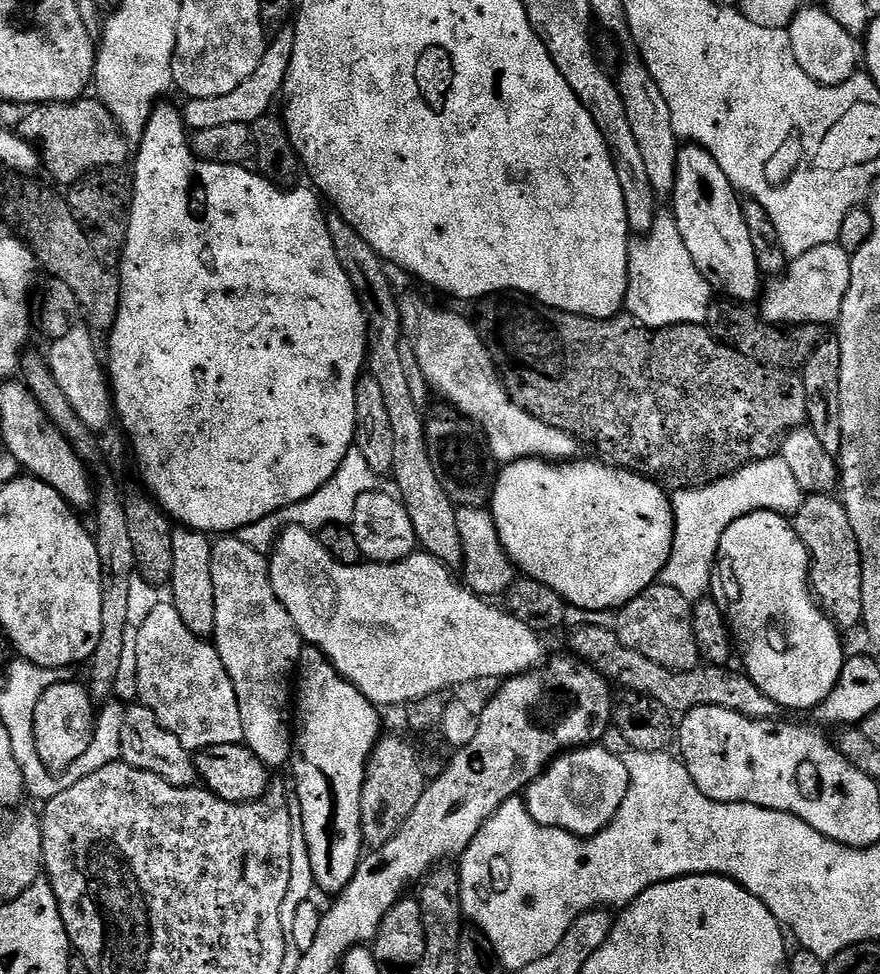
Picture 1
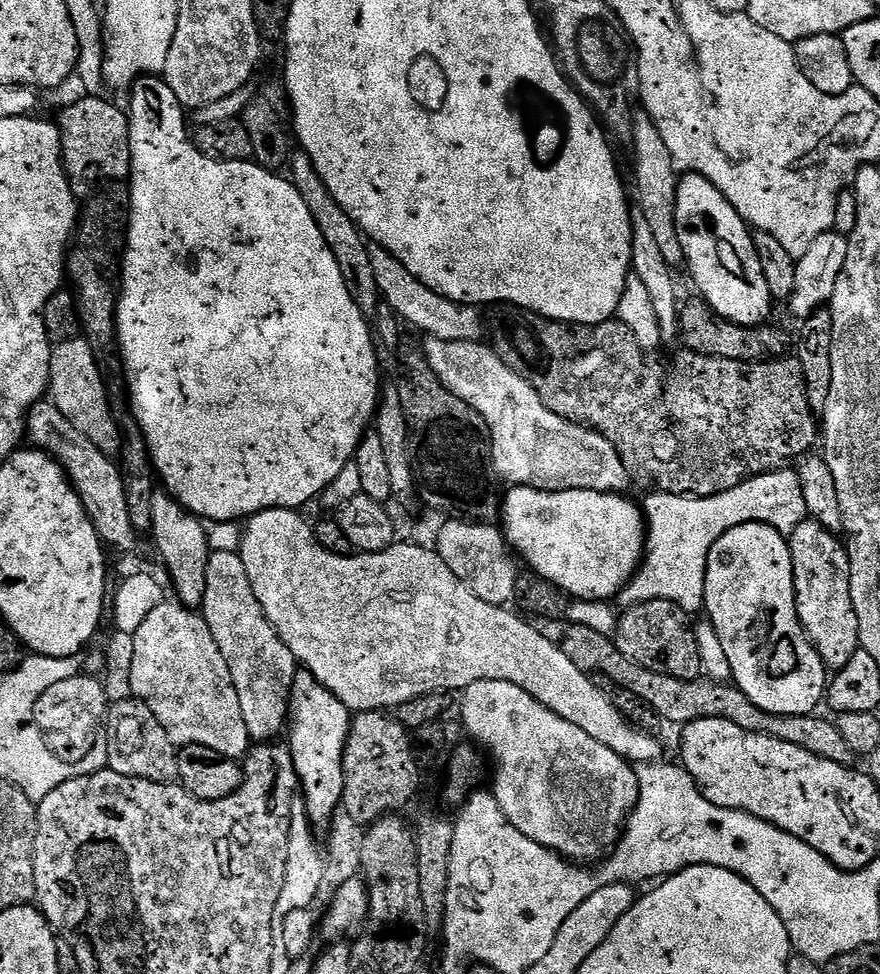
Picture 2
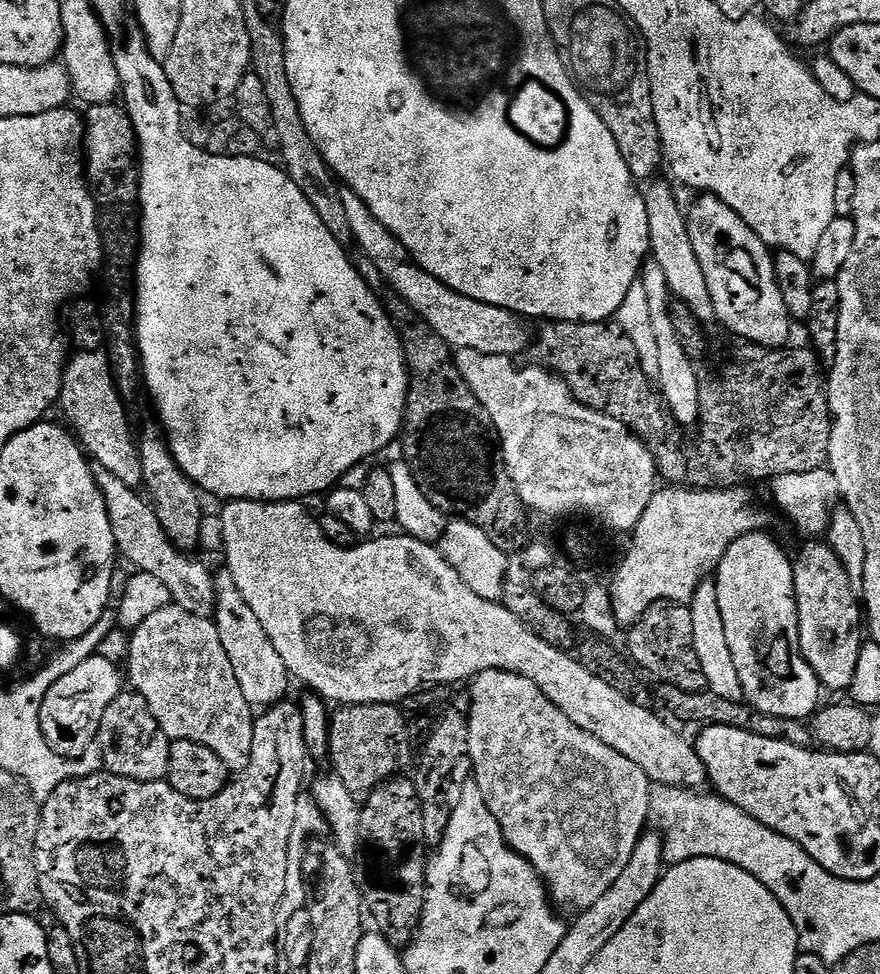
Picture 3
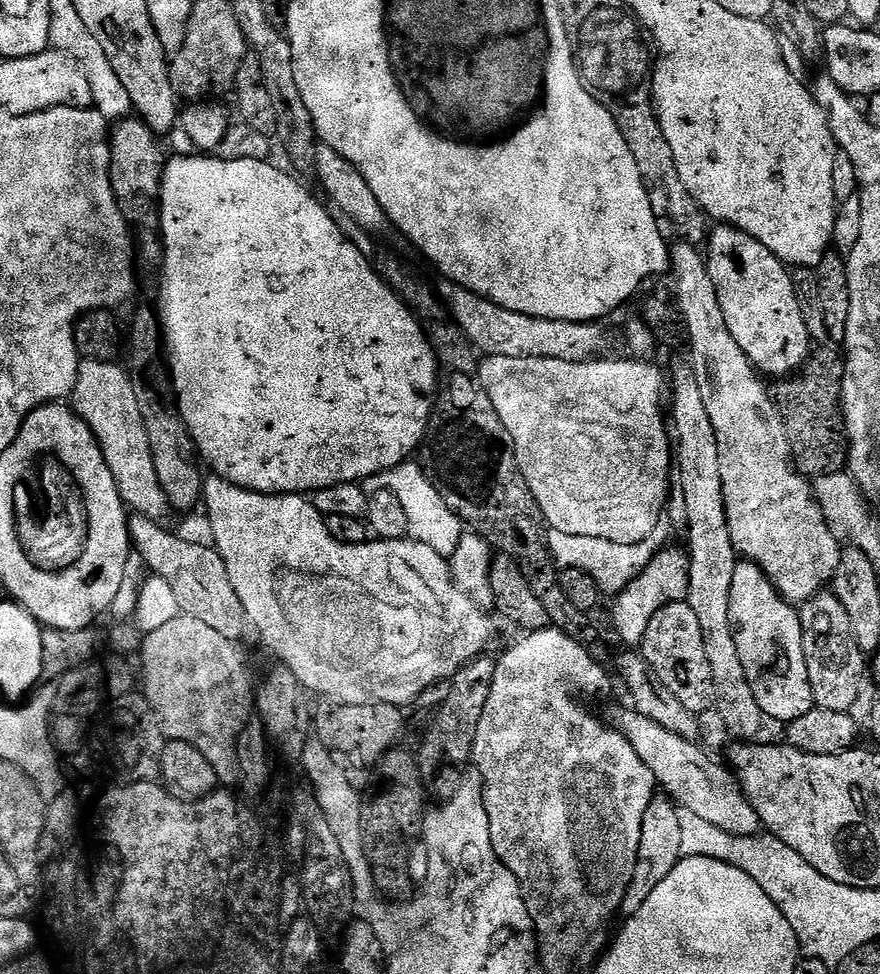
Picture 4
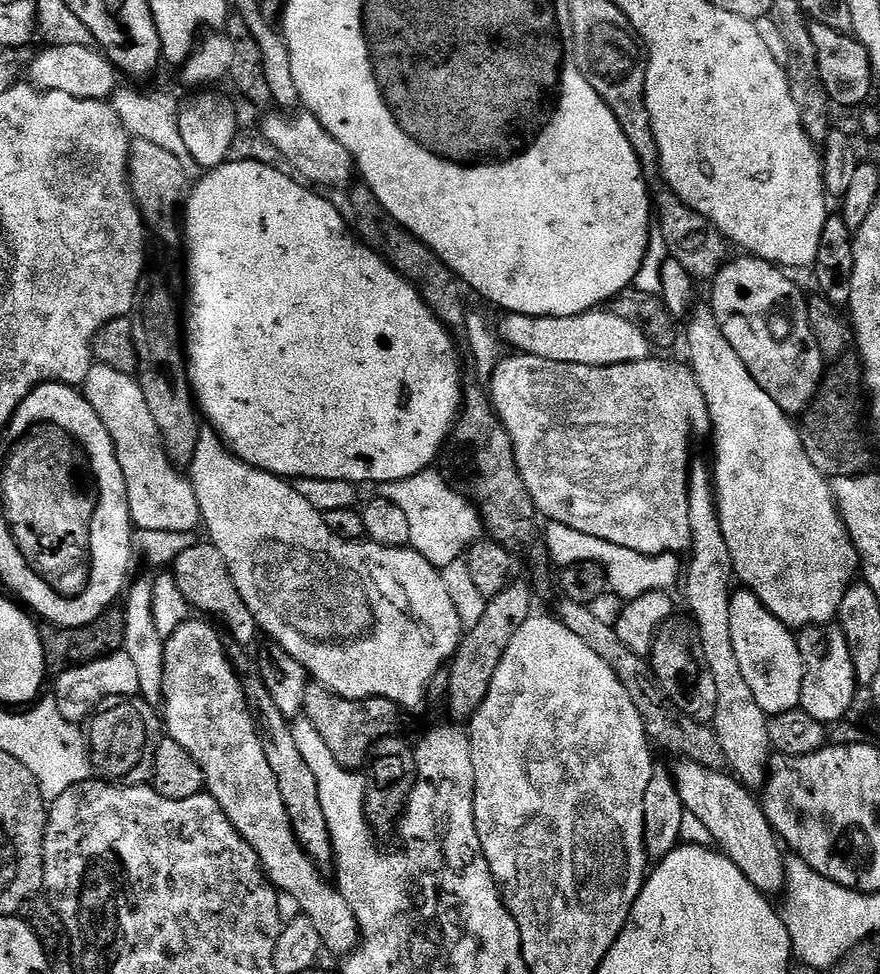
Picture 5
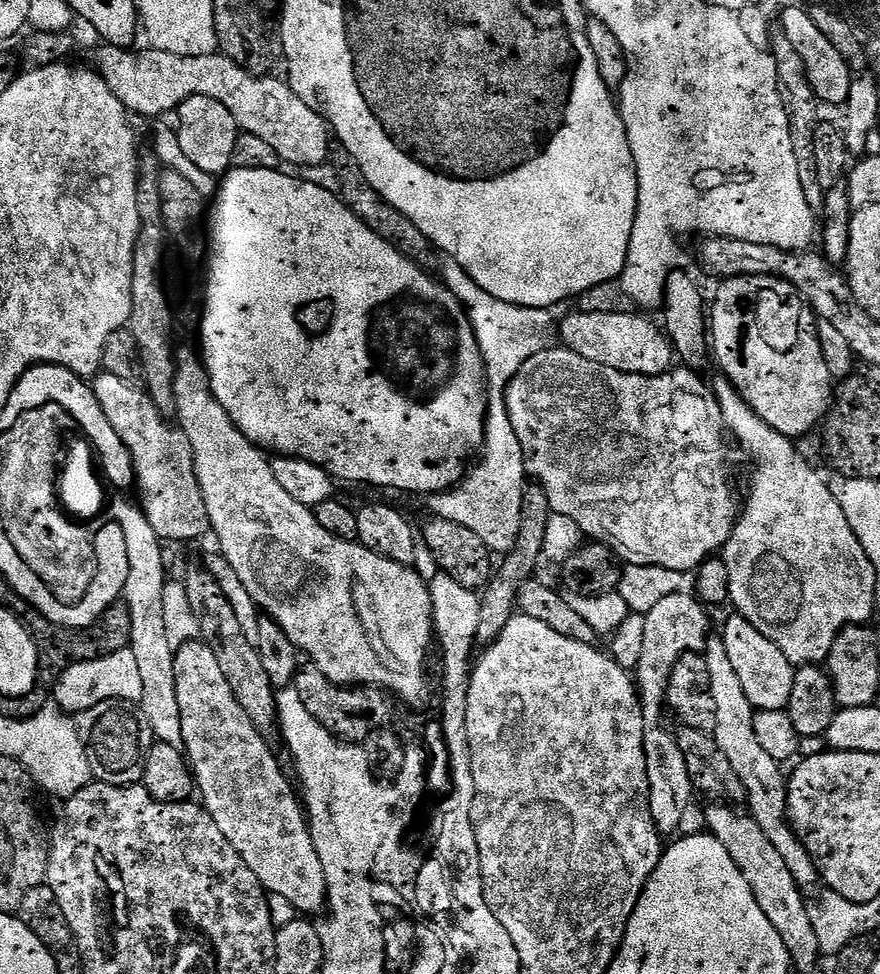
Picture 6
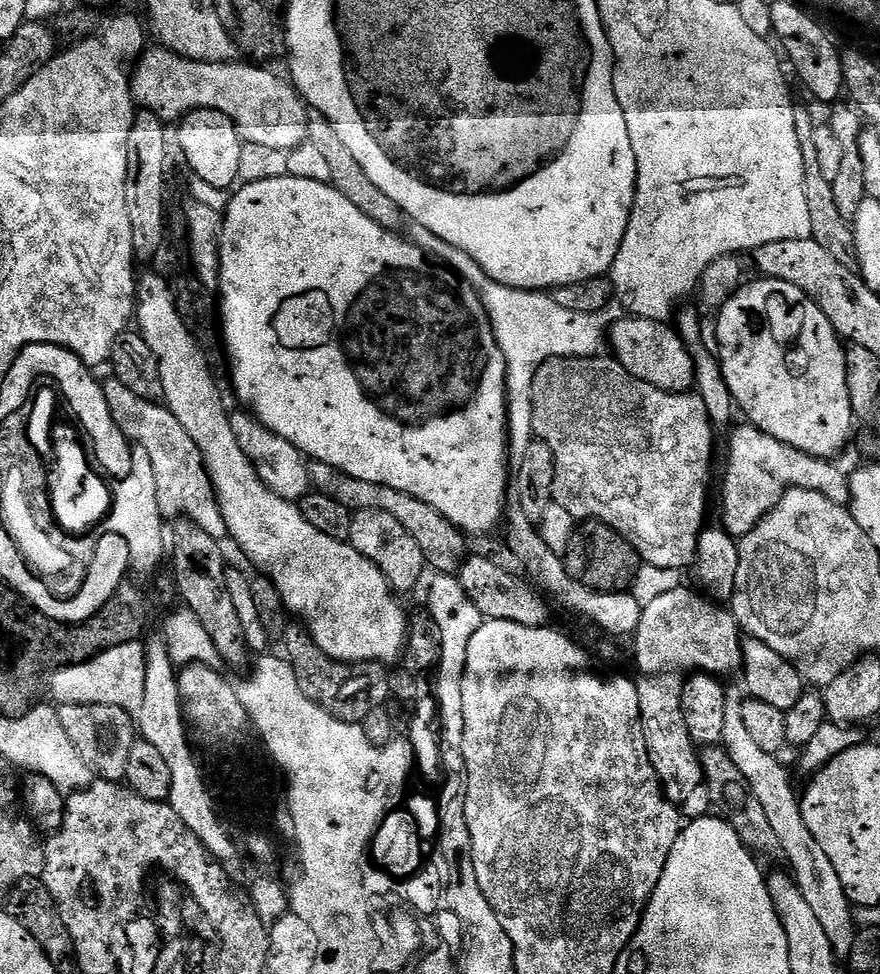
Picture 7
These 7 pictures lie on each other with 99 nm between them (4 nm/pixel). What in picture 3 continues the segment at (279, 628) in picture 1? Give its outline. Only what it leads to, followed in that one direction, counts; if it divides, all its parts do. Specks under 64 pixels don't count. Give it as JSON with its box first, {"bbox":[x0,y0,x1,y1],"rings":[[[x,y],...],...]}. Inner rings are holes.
{"bbox":[214,570,290,710],"rings":[[[227,570],[217,571],[216,577],[216,611],[214,623],[230,662],[234,666],[234,674],[238,674],[238,682],[242,686],[242,694],[246,694],[246,702],[253,709],[263,710],[279,704],[288,692],[290,673],[286,662],[282,662],[282,654],[274,650],[274,642],[262,630],[262,622],[258,622],[258,614],[250,610],[246,598],[236,585],[235,578]]]}

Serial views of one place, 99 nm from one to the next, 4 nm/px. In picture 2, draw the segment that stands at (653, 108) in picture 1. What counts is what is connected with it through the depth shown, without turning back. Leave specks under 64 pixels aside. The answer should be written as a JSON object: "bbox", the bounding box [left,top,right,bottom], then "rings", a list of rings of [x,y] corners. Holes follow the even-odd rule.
{"bbox":[630,110,684,266],"rings":[[[640,110],[633,115],[632,118],[632,134],[630,137],[632,143],[632,152],[636,155],[636,192],[634,188],[634,196],[638,199],[638,207],[642,210],[642,214],[646,218],[646,222],[651,226],[654,238],[658,241],[658,246],[662,250],[662,258],[666,258],[666,262],[673,266],[683,265],[684,250],[682,242],[678,238],[678,230],[676,229],[676,185],[678,183],[678,169],[674,158],[670,154],[670,149],[666,147],[666,142],[662,142],[662,134],[658,130],[658,126],[648,117],[647,112]]]}

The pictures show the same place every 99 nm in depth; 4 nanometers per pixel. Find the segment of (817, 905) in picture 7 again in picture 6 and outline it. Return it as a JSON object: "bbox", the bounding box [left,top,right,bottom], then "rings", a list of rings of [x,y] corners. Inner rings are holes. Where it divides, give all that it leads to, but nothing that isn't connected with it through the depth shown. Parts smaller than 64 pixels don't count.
{"bbox":[703,639,818,890],"rings":[[[711,639],[703,655],[706,658],[706,670],[710,670],[710,692],[714,694],[714,710],[716,711],[716,731],[714,735],[718,746],[722,746],[722,754],[726,754],[726,758],[730,758],[730,766],[734,766],[734,774],[738,774],[742,786],[748,792],[747,811],[762,826],[766,836],[776,843],[782,858],[786,858],[786,866],[790,866],[790,874],[794,874],[794,882],[798,882],[800,888],[811,890],[815,884],[818,884],[816,864],[810,858],[806,846],[802,846],[802,842],[792,829],[792,824],[788,821],[788,786],[786,772],[780,769],[783,768],[781,761],[770,758],[770,754],[766,752],[762,742],[758,740],[758,734],[754,728],[757,709],[752,707],[750,698],[746,696],[746,689],[742,686],[742,681],[738,678],[733,663],[730,662],[730,654],[726,652],[723,639]]]}

